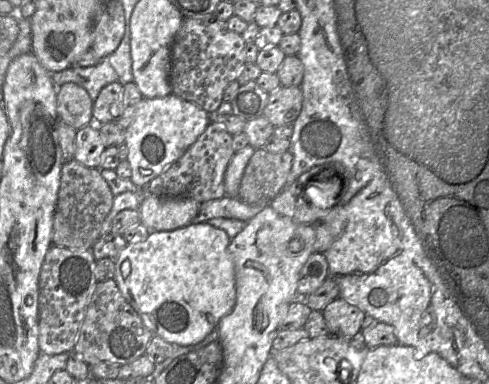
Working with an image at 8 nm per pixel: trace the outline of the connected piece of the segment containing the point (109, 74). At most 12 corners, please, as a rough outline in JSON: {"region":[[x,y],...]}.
{"region":[[108,57],[94,66],[72,65],[50,74],[56,87],[76,83],[96,100],[119,80]]}

